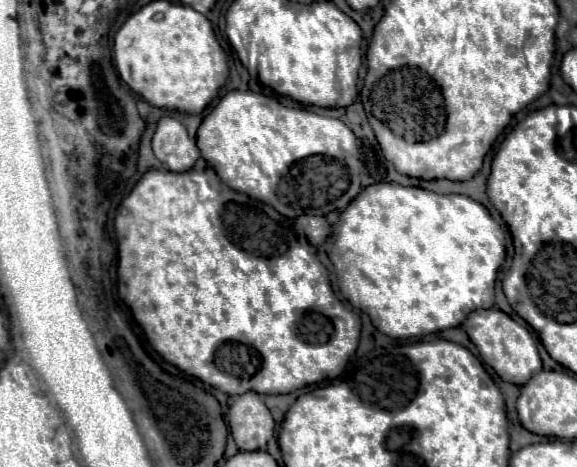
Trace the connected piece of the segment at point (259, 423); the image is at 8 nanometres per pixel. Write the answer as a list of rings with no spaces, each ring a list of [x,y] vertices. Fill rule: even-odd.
[[[254,391],[238,395],[226,417],[240,451],[266,449],[268,439],[274,435],[274,417]]]

